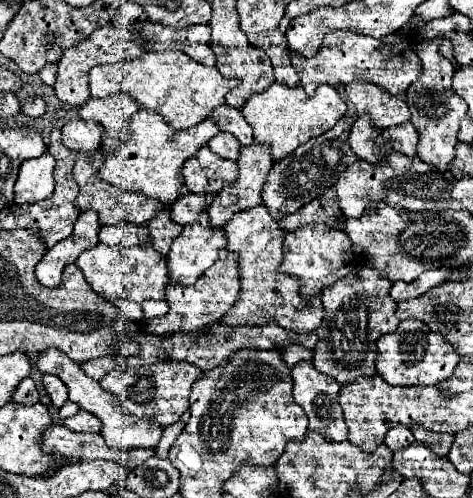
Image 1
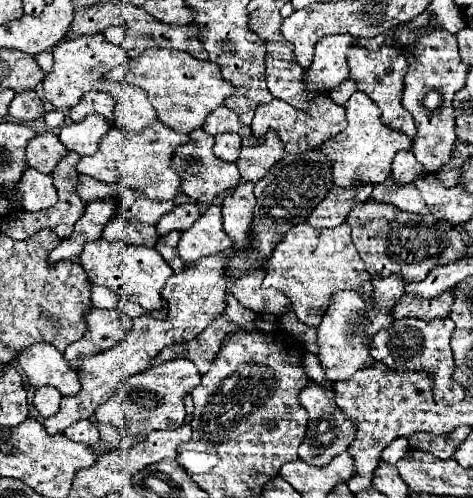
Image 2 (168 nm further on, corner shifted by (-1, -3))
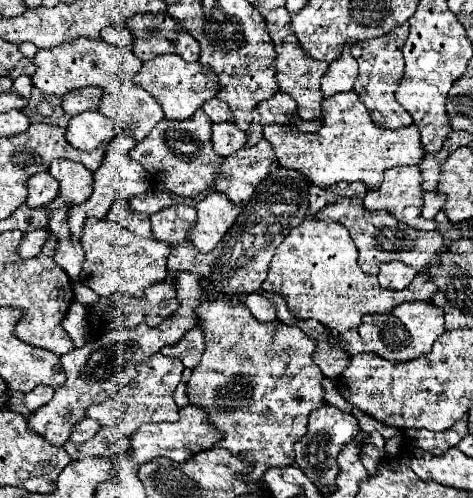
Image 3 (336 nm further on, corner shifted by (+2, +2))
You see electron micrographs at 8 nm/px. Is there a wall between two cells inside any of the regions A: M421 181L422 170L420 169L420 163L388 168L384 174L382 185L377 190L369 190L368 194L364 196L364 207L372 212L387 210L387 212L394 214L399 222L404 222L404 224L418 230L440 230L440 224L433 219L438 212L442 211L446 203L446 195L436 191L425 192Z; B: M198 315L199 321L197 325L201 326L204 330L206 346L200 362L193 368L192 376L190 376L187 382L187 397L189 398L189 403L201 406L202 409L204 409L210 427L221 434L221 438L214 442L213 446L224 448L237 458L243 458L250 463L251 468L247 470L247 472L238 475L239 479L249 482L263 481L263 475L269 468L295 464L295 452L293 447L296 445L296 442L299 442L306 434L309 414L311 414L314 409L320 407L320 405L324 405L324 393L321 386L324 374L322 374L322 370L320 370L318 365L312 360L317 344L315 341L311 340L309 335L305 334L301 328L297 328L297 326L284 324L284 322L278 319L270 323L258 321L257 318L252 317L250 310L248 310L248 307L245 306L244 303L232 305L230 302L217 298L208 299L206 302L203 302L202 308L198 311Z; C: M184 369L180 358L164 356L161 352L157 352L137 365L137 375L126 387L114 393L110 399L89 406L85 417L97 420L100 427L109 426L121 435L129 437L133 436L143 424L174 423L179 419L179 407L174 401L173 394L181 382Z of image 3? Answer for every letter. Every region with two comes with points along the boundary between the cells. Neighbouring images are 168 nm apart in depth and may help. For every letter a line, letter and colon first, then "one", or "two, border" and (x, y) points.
A: two, border (424, 190), (421, 198), (421, 214), (426, 219), (433, 220)
B: one
C: one

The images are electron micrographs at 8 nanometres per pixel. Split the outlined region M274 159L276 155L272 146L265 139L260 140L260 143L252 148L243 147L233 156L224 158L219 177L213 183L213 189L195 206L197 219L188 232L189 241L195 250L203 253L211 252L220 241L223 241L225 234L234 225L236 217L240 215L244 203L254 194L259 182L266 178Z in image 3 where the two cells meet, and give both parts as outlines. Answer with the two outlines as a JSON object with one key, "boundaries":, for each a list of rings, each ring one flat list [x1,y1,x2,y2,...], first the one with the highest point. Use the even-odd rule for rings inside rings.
{"boundaries":[[[260,140,252,148,243,147,233,156,224,158,212,190,225,194,231,204,243,206,259,182,266,178,274,159,276,155,268,140]],[[209,191,208,195,195,206,197,219,188,232,189,241,198,252,211,252,234,225,242,206,228,201,225,194]]]}

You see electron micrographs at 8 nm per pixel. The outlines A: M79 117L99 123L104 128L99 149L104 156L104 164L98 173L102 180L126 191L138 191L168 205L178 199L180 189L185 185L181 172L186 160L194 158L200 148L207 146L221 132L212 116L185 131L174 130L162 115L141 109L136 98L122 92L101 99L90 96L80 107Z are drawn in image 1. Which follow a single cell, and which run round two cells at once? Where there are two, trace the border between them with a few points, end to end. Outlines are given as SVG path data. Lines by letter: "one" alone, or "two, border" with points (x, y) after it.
A: two, border (140, 109), (130, 118), (122, 143), (112, 152), (101, 148)

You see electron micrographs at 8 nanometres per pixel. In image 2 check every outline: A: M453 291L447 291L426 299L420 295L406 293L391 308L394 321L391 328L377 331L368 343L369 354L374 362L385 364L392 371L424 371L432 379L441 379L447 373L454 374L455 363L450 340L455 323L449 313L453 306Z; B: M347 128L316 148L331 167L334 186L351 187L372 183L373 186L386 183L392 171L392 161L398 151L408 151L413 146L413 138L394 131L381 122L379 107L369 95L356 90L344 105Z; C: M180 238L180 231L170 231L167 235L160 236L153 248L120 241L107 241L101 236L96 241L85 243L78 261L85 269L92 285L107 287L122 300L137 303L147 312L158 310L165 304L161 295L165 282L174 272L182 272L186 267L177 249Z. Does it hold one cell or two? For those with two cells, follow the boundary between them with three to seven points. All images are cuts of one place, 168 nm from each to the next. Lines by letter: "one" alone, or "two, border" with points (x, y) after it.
A: two, border (448, 317), (423, 320), (413, 316), (406, 316), (394, 320)
B: one
C: two, border (154, 247), (164, 260), (173, 272)

